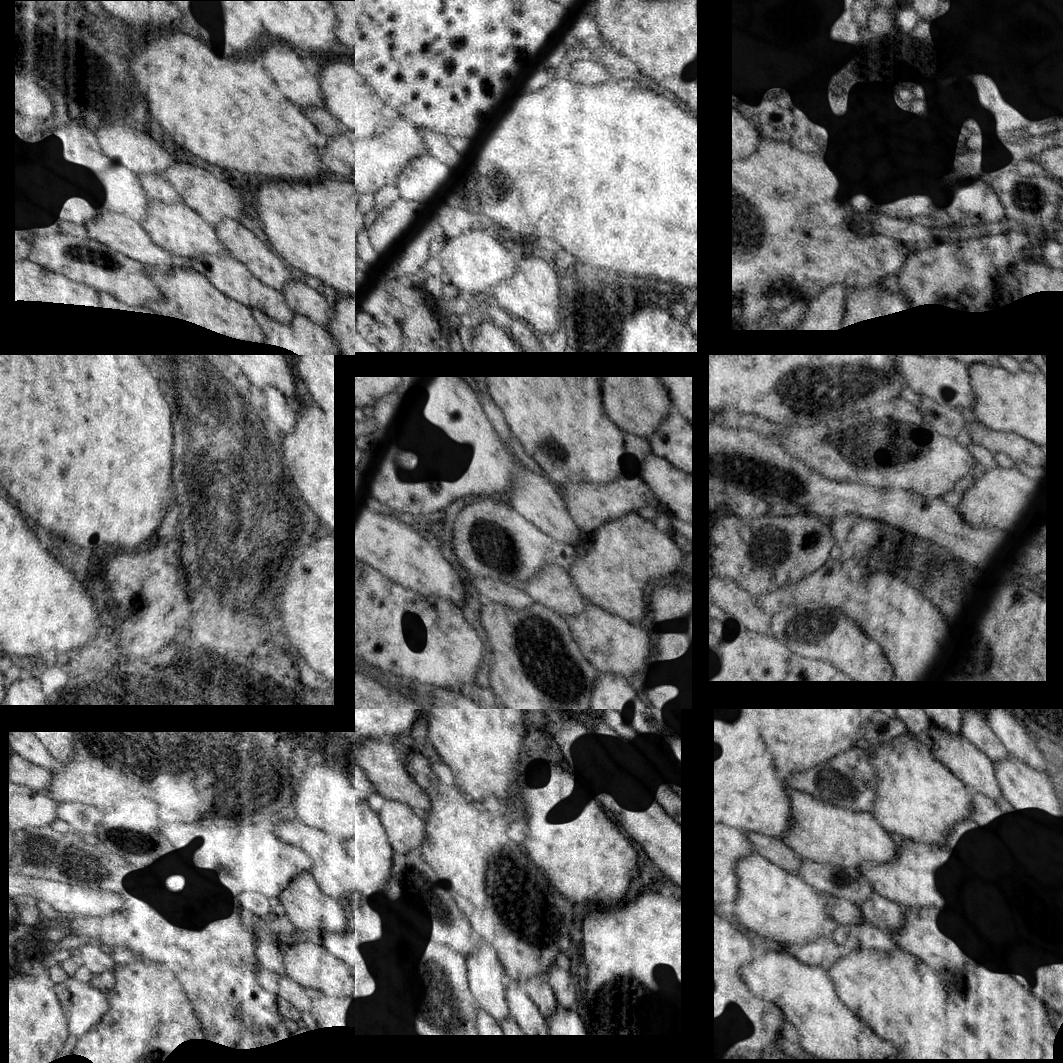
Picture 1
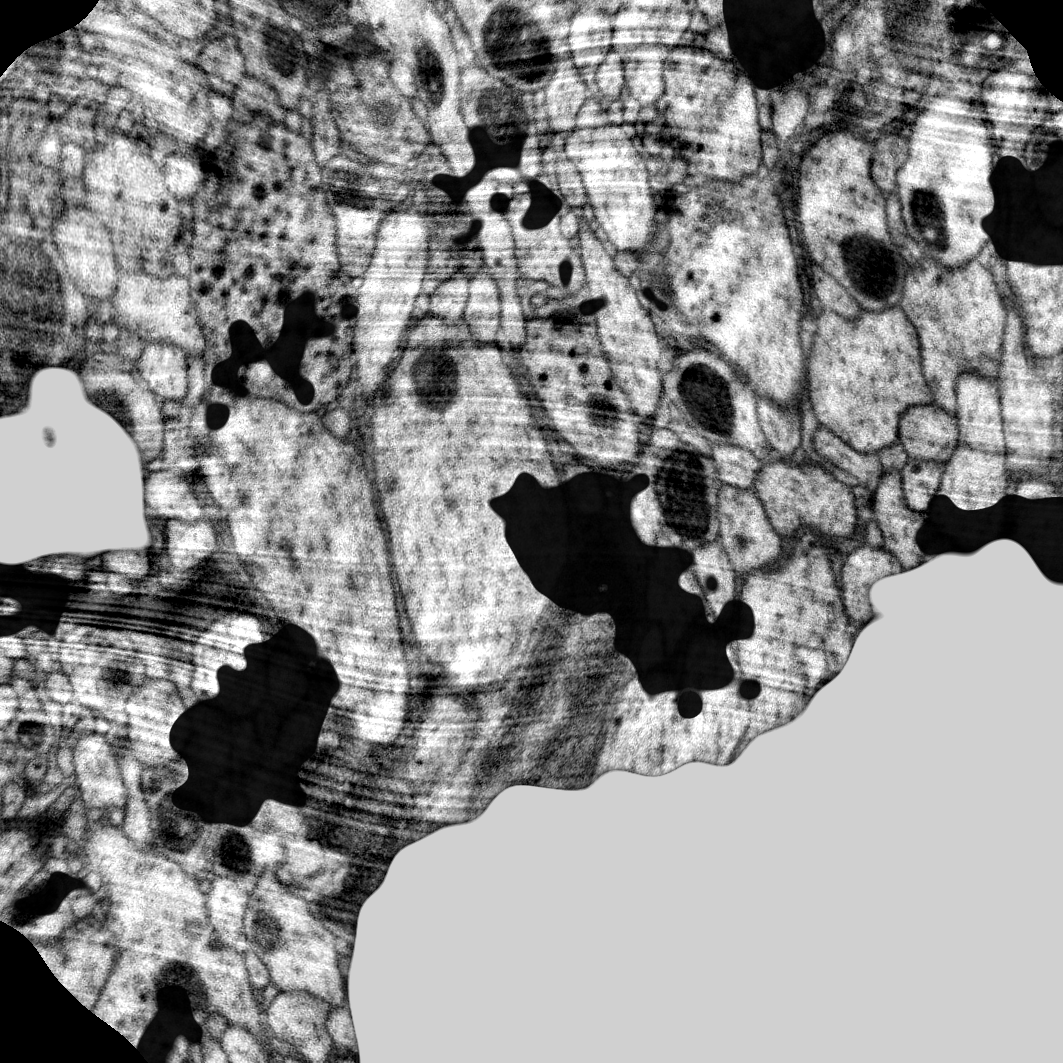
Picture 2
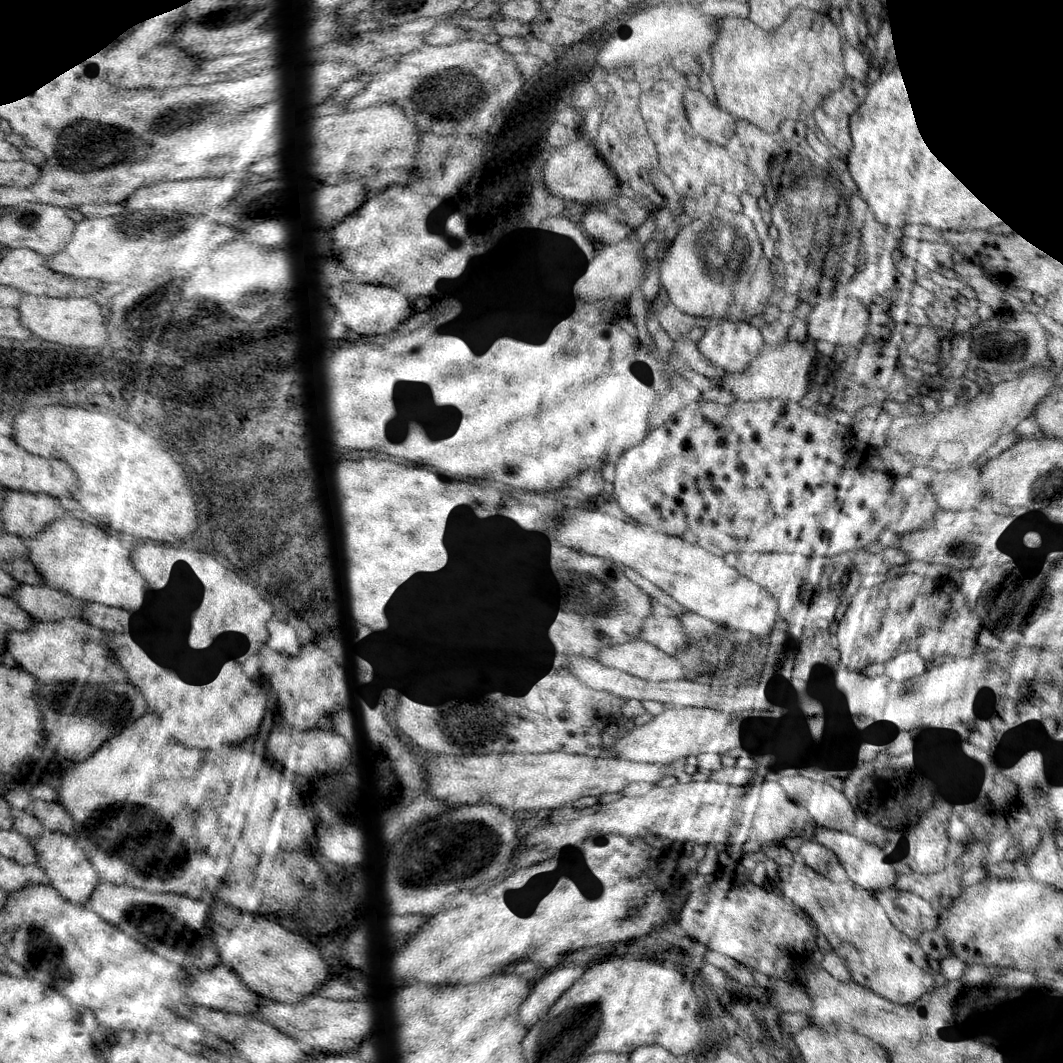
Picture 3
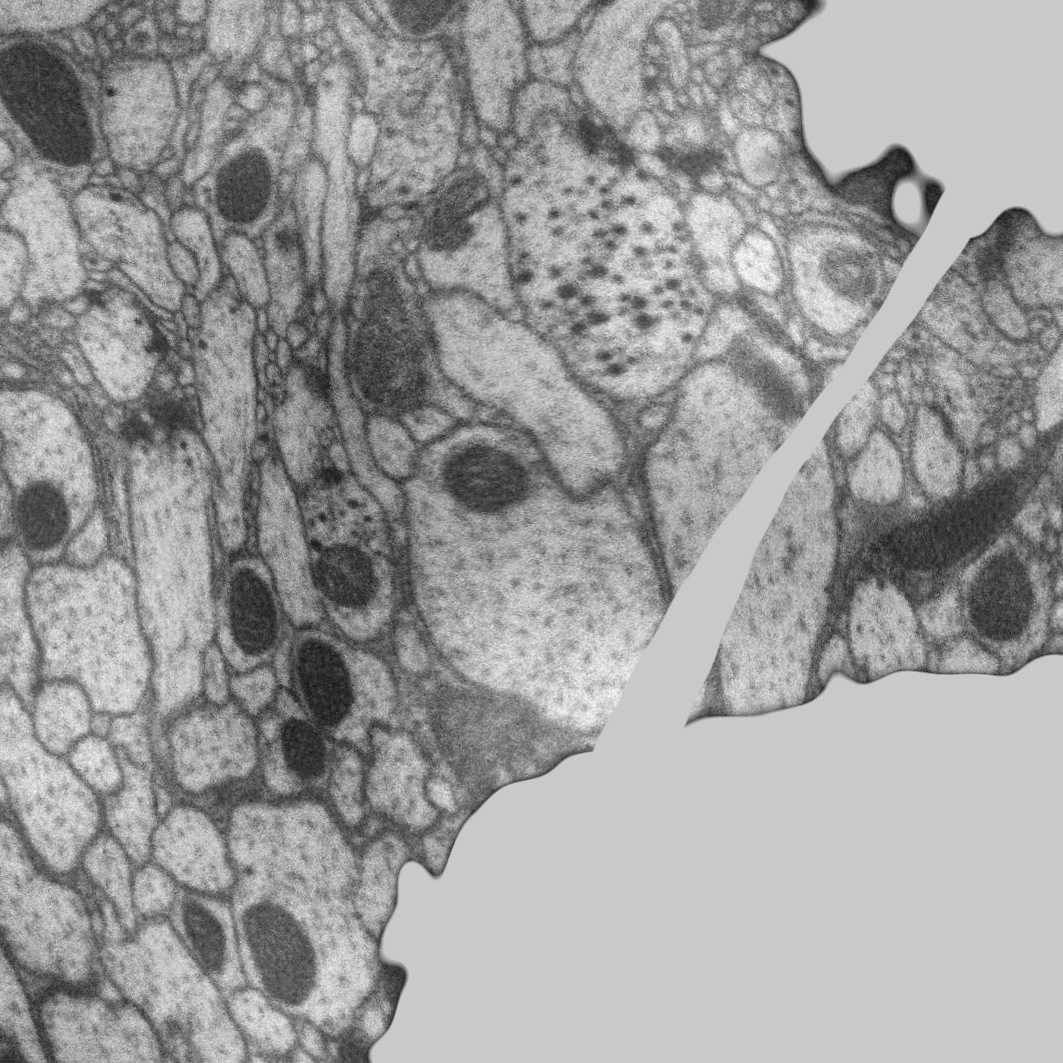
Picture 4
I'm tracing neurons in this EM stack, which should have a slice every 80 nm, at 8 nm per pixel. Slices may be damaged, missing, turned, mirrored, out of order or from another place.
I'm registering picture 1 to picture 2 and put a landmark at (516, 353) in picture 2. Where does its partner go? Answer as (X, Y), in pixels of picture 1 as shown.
(1031, 580)

